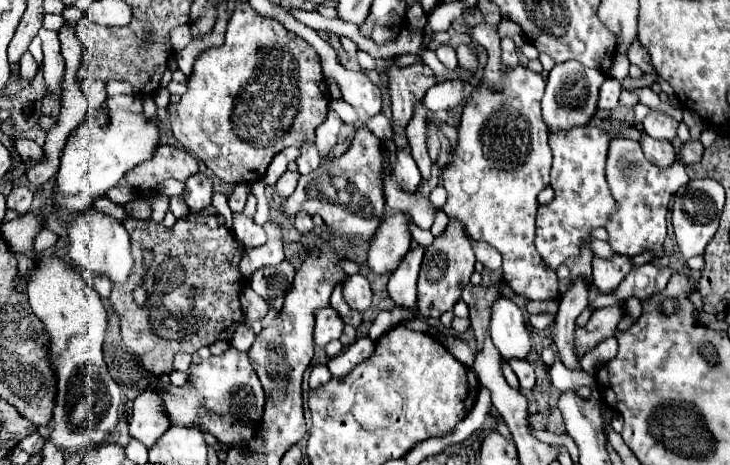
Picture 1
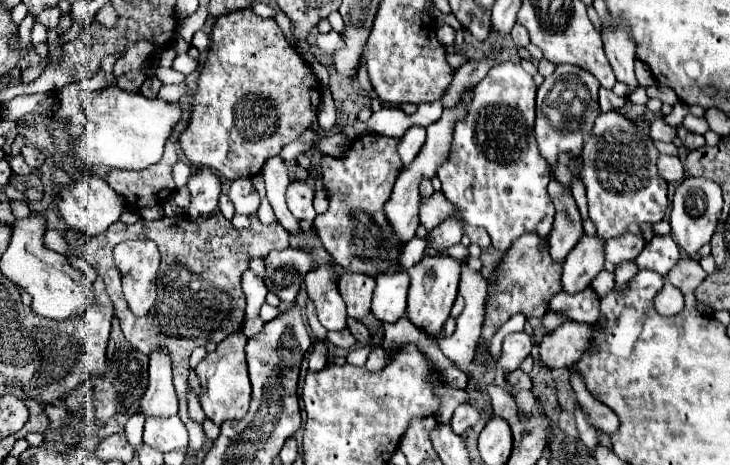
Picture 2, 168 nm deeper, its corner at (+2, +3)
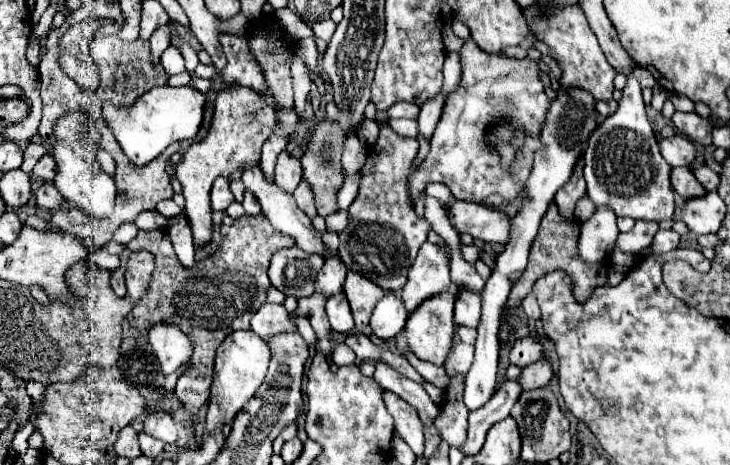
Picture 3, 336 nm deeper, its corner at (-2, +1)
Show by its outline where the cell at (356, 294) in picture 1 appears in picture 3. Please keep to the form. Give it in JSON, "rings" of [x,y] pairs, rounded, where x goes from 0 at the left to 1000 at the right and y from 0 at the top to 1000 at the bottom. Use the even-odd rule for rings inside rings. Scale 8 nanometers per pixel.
{"rings":[[[489,585],[475,589],[470,624],[481,654],[481,671],[486,684],[486,710],[503,710],[508,671],[527,628],[516,611],[511,611],[508,602],[503,602],[500,594]]]}

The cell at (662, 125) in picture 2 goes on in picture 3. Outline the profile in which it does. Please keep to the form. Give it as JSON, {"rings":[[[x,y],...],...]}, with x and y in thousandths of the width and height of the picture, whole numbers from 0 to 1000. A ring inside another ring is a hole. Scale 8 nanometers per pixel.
{"rings":[[[925,288],[922,297],[908,297],[903,301],[903,314],[905,314],[905,331],[908,340],[925,361],[925,357],[947,357],[952,335],[955,335],[955,318],[952,310],[933,292],[933,288]]]}

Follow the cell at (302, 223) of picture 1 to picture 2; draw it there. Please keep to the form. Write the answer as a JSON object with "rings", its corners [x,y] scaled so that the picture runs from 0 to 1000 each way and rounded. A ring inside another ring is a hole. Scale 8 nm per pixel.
{"rings":[[[415,387],[396,396],[393,443],[407,473],[429,477],[429,469],[434,465],[432,452],[429,452],[429,404],[421,400],[421,391],[415,391]]]}

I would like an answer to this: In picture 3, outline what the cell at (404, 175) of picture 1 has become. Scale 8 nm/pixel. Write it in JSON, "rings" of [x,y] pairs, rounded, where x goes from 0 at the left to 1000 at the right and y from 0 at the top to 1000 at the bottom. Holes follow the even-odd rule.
{"rings":[[[599,198],[599,206],[593,206],[593,215],[585,215],[577,228],[577,245],[574,245],[571,262],[574,262],[574,284],[582,297],[590,297],[590,288],[593,288],[593,280],[599,271],[599,258],[604,254],[607,224],[610,224],[610,202],[607,198]]]}

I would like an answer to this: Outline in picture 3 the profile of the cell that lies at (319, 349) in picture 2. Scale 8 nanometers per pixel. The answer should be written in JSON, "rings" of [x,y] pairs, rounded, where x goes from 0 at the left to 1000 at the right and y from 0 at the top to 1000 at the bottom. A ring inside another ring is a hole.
{"rings":[[[429,628],[421,641],[410,641],[407,675],[418,680],[426,692],[426,701],[429,701],[434,727],[437,727],[434,753],[442,753],[445,761],[451,761],[451,753],[453,753],[453,731],[451,731],[453,701],[451,701],[451,688],[448,688],[445,649],[448,649],[448,637],[440,637],[440,628]]]}

